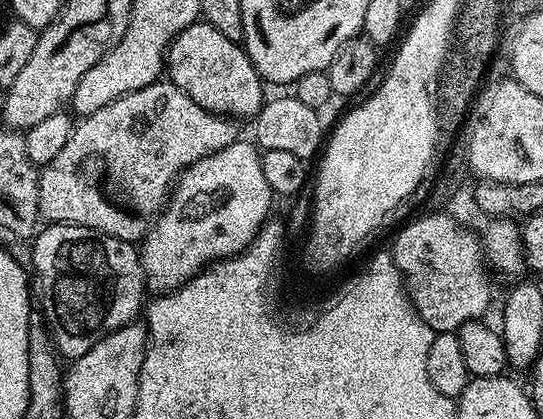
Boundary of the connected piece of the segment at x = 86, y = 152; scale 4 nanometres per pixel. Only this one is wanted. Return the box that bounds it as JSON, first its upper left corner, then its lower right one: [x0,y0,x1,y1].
[40,81,237,244]

